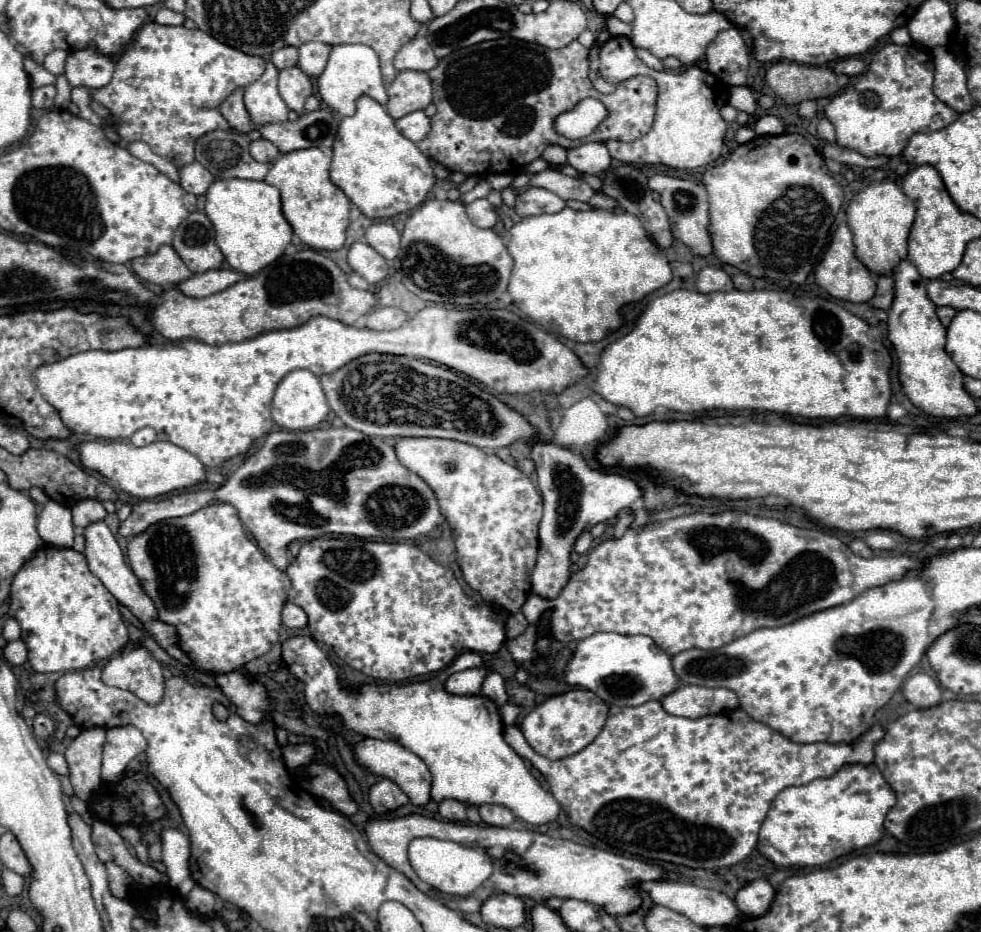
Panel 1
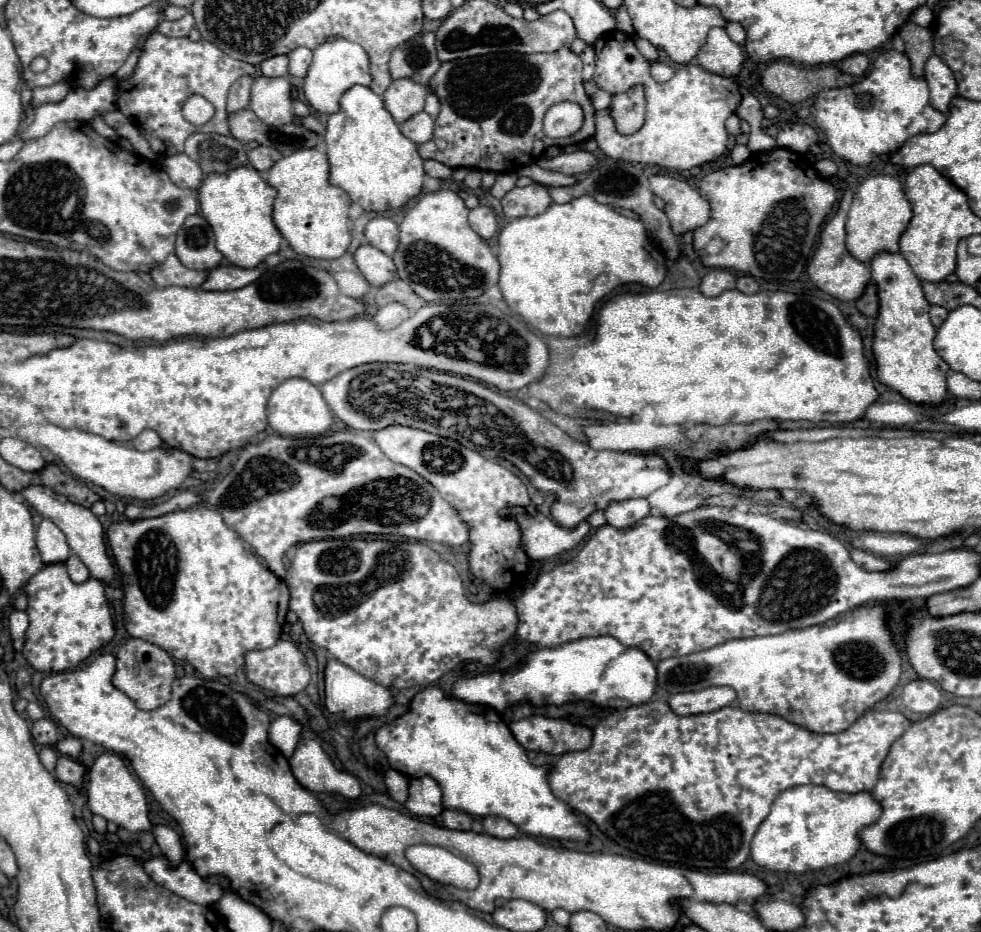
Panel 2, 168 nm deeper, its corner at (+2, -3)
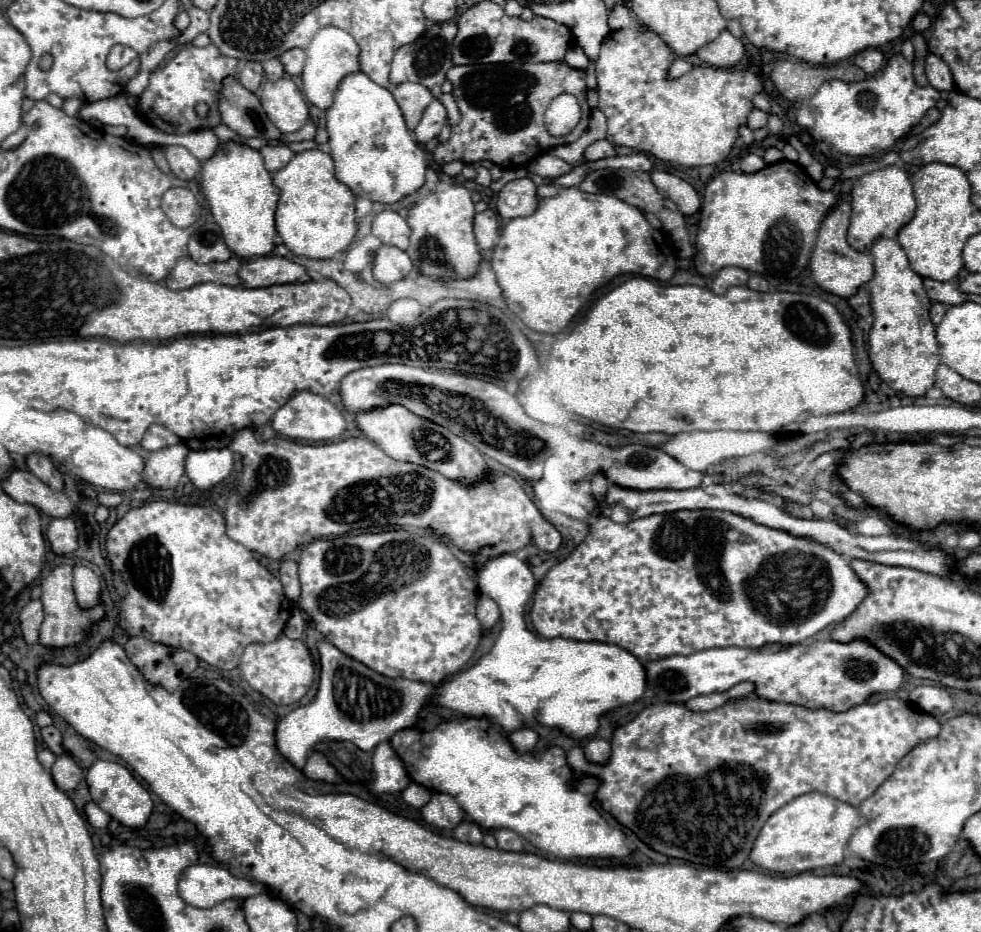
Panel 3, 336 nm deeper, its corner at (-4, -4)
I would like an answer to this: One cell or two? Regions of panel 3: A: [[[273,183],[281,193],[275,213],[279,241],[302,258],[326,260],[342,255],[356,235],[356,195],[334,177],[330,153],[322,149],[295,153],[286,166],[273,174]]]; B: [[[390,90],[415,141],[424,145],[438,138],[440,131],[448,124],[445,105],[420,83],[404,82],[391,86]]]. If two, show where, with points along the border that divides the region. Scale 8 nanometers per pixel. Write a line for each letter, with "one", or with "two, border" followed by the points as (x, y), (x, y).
A: one
B: two, border (434, 99), (427, 105), (421, 119), (412, 131)

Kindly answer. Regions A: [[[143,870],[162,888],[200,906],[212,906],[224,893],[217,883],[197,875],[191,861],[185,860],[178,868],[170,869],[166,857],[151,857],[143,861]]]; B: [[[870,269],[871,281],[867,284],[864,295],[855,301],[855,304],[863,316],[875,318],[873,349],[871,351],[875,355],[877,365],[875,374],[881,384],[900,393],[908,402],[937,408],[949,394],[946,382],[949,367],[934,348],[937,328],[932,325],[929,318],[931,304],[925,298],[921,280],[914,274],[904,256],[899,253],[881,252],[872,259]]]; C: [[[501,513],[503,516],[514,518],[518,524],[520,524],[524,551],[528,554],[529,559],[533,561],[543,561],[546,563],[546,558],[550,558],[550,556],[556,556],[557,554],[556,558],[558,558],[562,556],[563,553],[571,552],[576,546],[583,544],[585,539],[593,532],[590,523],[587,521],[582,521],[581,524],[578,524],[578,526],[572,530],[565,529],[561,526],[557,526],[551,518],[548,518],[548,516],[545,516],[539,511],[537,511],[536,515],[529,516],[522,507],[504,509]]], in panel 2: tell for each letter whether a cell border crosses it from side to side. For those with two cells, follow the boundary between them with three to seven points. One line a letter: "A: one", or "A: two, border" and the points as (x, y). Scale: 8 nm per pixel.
A: one
B: two, border (871, 281), (876, 286), (879, 299), (878, 312), (875, 318)
C: one

